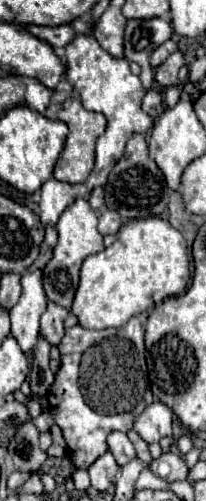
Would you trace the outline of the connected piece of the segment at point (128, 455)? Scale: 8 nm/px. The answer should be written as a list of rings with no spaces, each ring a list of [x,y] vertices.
[[[120,431],[108,435],[108,449],[114,455],[114,459],[116,459],[118,465],[126,465],[128,461],[132,461],[136,457],[134,445],[126,437],[126,433],[120,433]]]

